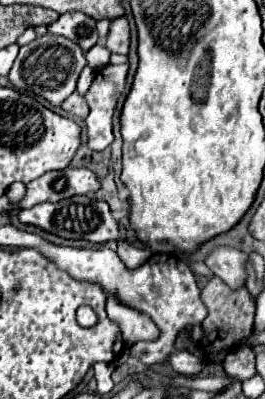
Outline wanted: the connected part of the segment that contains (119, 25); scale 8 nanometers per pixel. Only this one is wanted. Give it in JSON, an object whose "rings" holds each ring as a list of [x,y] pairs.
{"rings":[[[115,18],[111,22],[111,30],[107,34],[107,42],[105,46],[115,52],[115,54],[129,54],[129,46],[131,46],[131,30],[129,30],[129,22],[127,18]]]}

